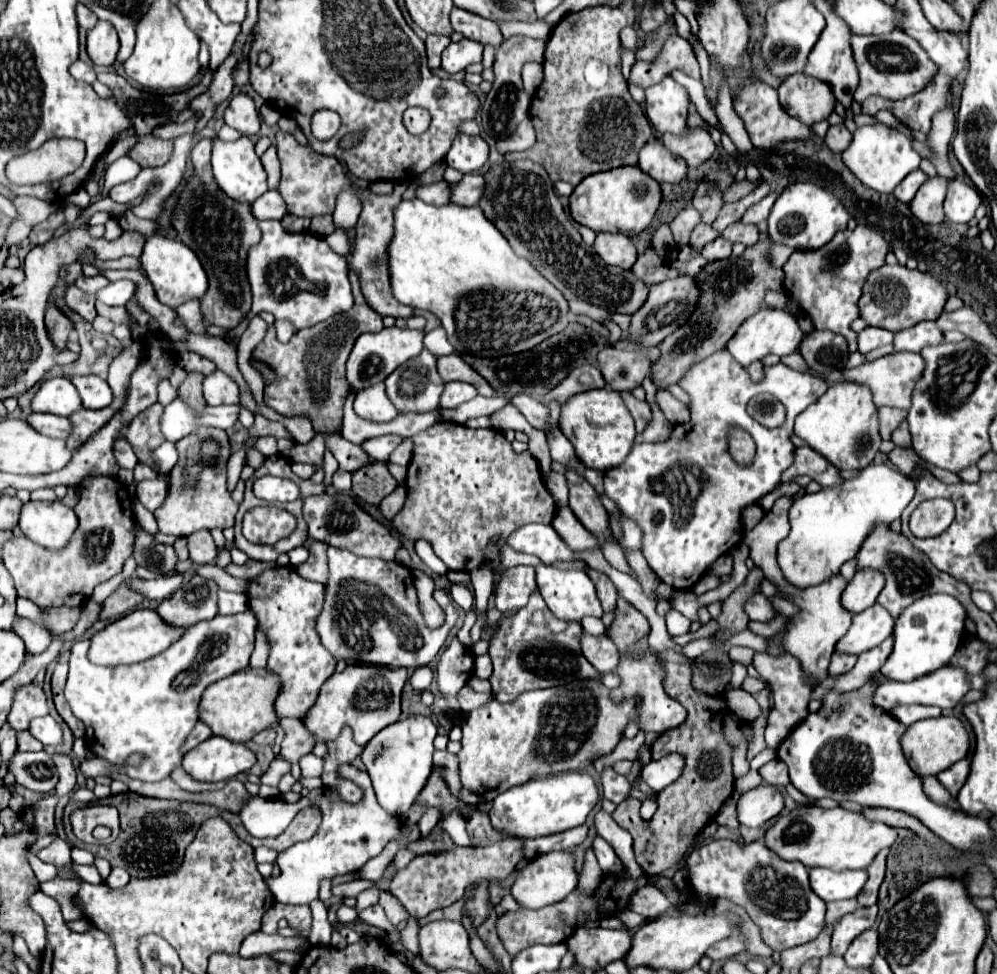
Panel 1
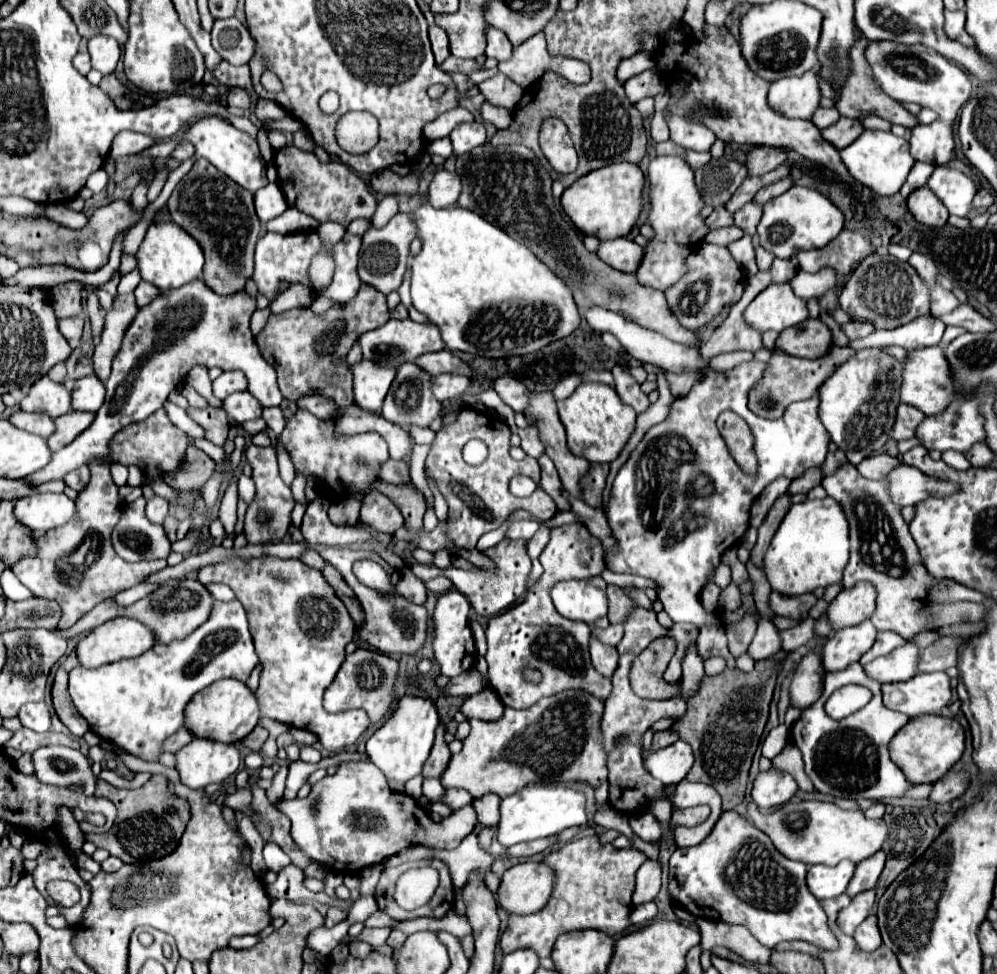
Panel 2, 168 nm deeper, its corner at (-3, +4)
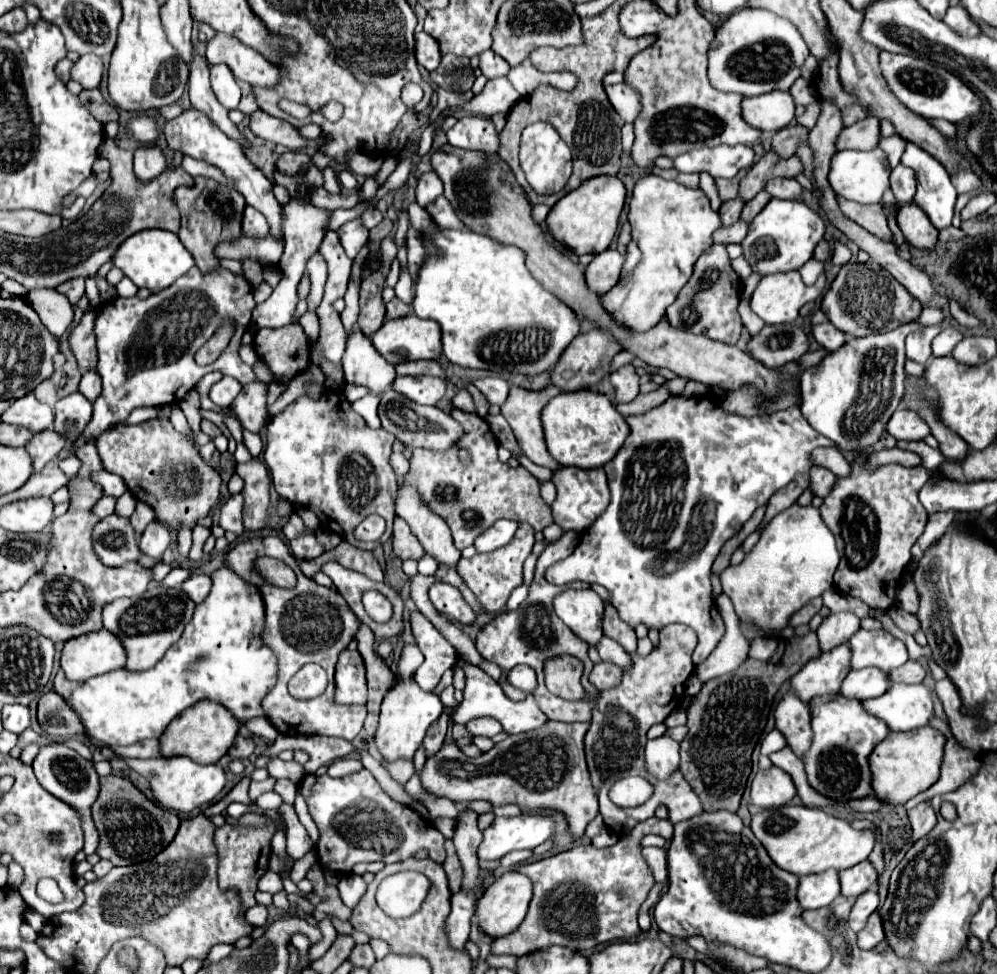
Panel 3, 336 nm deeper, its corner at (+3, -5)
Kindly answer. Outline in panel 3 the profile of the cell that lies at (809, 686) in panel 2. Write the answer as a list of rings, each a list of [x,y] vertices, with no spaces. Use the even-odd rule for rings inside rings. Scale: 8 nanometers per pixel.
[[[787,692],[775,710],[775,728],[785,736],[793,754],[803,758],[813,740],[809,704],[801,704],[793,692]]]

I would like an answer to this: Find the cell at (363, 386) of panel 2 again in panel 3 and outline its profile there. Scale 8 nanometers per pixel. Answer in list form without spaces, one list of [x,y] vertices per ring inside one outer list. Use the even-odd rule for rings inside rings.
[[[353,326],[353,330],[347,336],[343,370],[345,380],[349,384],[363,384],[371,390],[371,394],[383,394],[397,376],[395,368],[389,362],[385,362],[385,358],[381,358],[371,338],[367,338],[359,330],[359,326]]]

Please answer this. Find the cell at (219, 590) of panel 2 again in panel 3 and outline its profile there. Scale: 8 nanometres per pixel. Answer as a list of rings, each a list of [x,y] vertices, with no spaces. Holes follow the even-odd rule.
[[[193,574],[189,580],[183,582],[181,590],[183,590],[195,604],[199,604],[199,602],[203,602],[203,600],[207,598],[207,594],[209,594],[209,590],[211,590],[211,578],[205,576],[205,574]]]

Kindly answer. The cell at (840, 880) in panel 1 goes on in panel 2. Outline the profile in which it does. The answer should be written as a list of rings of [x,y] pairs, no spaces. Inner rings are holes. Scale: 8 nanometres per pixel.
[[[841,861],[835,867],[811,865],[807,871],[807,885],[819,901],[829,897],[839,897],[845,893],[853,873],[855,873],[855,863],[851,861]]]

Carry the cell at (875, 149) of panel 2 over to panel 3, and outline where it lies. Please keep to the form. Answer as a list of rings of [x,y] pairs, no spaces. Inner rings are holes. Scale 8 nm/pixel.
[[[881,148],[873,150],[841,150],[835,154],[831,172],[829,172],[829,184],[835,190],[837,196],[845,200],[853,200],[859,204],[877,204],[881,202],[881,196],[885,188],[889,186],[889,166],[887,166],[887,154]]]

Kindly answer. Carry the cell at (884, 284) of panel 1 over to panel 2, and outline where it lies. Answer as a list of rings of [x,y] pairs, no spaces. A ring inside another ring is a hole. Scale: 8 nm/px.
[[[871,255],[855,267],[839,295],[839,303],[855,321],[865,319],[877,329],[897,329],[915,317],[929,315],[931,289],[909,263],[899,261],[893,255]]]

